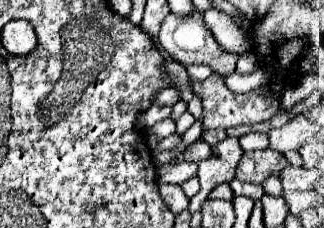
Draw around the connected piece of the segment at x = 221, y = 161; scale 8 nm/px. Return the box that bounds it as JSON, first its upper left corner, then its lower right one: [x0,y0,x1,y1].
[189,138,243,212]

